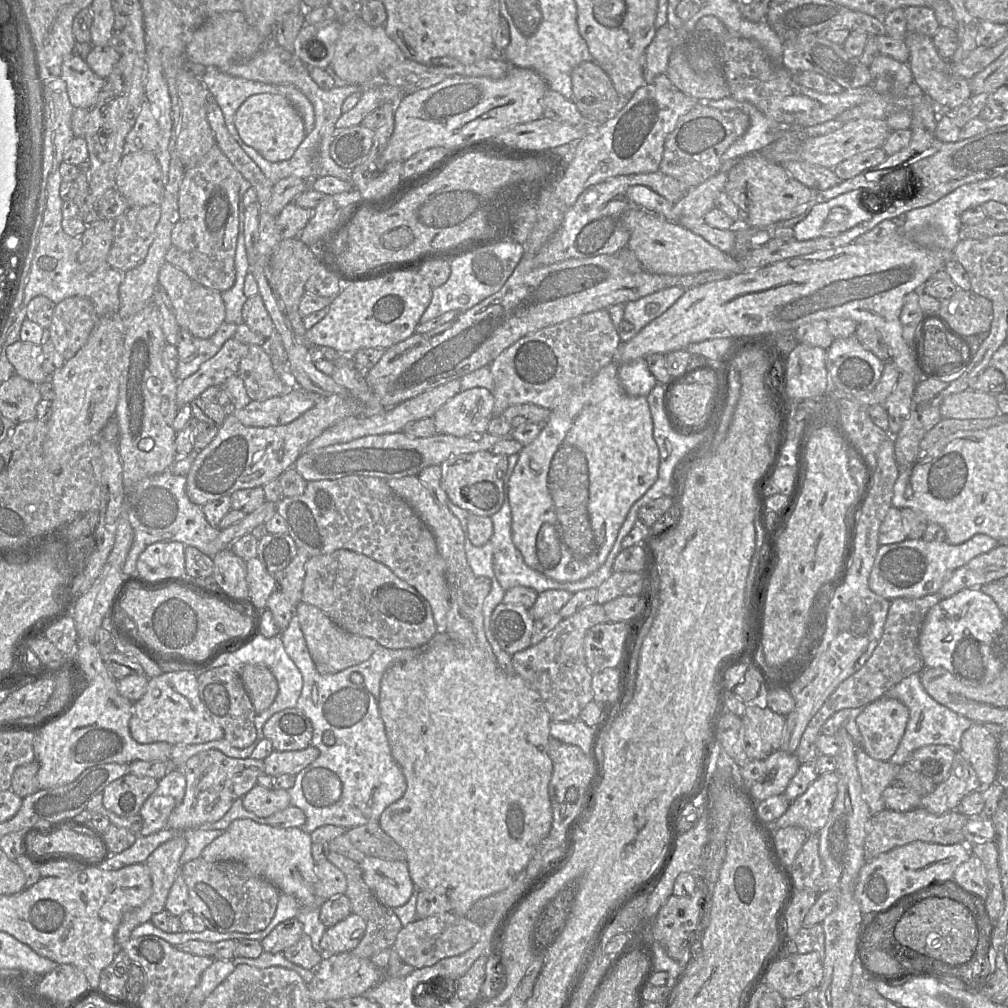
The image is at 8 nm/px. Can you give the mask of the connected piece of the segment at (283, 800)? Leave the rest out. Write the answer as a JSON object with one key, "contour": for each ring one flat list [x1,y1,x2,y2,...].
{"contour":[[256,784,243,797,243,804,246,810,266,818,289,807,291,801,285,789,269,789]]}

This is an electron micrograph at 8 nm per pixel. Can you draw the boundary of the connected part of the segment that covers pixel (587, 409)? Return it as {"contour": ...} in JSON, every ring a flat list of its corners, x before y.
{"contour":[[613,360,604,366,585,386,570,395,554,400,548,421,542,425,539,436,523,446,518,461,509,478,509,504,512,513,512,541,521,552,524,562,535,571,559,582,576,582,596,572,605,562,618,532,632,505,654,484,658,477,660,456,653,436,653,420,647,397,631,396,623,389,618,378,619,365]]}

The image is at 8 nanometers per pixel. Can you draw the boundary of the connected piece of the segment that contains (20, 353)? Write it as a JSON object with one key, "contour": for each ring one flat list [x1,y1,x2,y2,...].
{"contour":[[19,340,7,347,6,355,19,376,35,384,50,380,42,369,41,345]]}

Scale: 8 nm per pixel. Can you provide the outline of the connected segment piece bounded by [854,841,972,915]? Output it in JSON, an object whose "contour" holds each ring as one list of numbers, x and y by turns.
{"contour":[[913,841,867,859,859,871,854,888,854,895,862,914,874,912,875,915,898,899,927,885,950,880,957,867,967,861,971,855,972,851,965,842,942,845]]}

